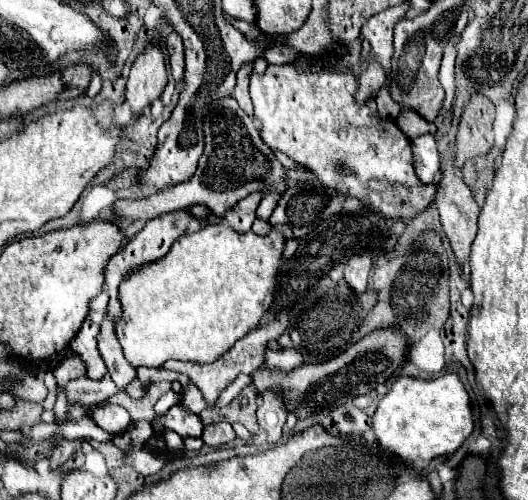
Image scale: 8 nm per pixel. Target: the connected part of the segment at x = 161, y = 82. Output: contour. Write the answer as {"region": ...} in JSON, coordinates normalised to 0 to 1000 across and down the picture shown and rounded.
{"region":[[[303,80],[280,84],[273,104],[250,128],[246,156],[239,168],[239,200],[254,228],[269,228],[311,180],[318,164],[314,124]]]}

